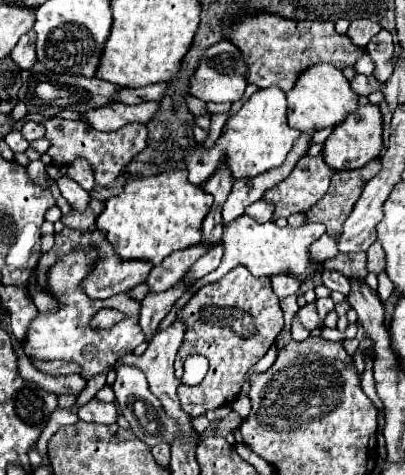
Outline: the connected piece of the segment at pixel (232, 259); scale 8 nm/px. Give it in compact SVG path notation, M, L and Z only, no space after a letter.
M243 215L239 219L233 219L223 229L223 249L225 249L225 253L223 253L221 265L213 273L209 273L209 275L205 275L205 277L196 281L194 286L178 299L172 310L161 321L156 333L166 329L173 323L177 317L177 312L184 307L188 300L203 285L207 285L211 281L217 281L217 279L223 277L223 273L229 273L231 269L235 269L239 265L247 267L253 275L267 275L267 277L271 277L271 275L281 273L281 271L291 271L291 273L299 275L301 281L305 281L307 277L313 275L313 265L309 261L309 245L315 239L319 239L323 233L325 233L325 229L321 225L317 225L317 223L301 225L297 229L293 229L289 225L283 227L283 229L279 229L275 223L257 223L249 215Z

